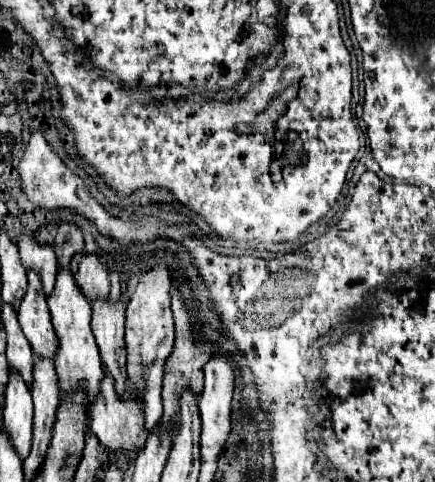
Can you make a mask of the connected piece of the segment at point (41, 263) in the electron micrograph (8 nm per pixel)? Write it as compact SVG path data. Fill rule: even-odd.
M23 235L19 239L19 255L23 259L25 269L35 271L41 277L45 297L51 295L55 287L55 277L57 277L57 261L55 261L55 253L51 251L51 247L39 245L33 237Z

